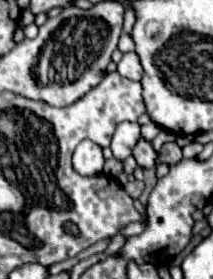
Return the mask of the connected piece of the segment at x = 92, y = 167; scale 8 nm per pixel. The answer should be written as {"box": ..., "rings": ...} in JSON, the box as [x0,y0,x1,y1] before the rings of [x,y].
{"box":[72,140,104,176],"rings":[[[84,140],[76,146],[76,150],[72,154],[72,168],[78,174],[98,176],[98,174],[102,174],[102,164],[104,164],[104,156],[102,156],[100,146],[96,146],[90,140]]]}

